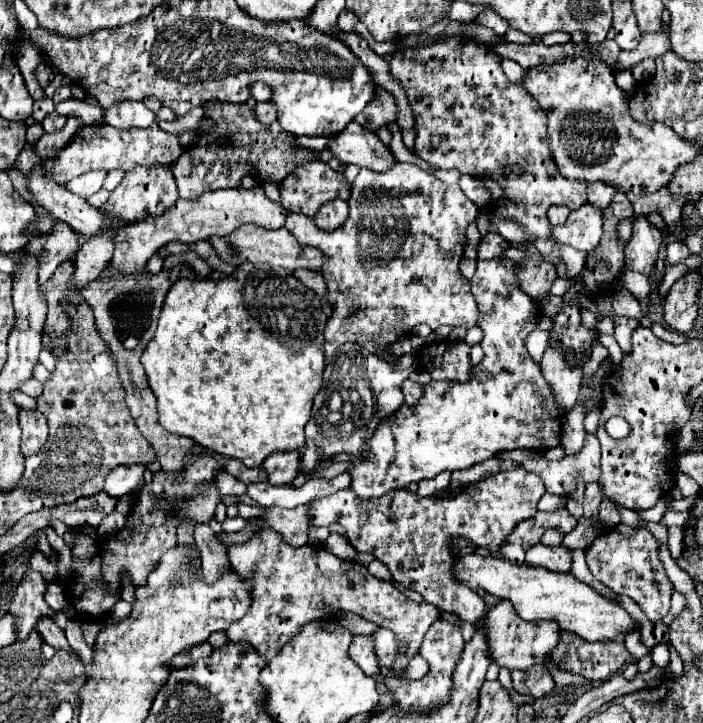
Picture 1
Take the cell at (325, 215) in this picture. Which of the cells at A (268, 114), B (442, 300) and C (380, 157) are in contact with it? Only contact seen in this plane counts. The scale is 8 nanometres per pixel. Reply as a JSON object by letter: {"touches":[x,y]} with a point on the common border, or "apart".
{"A":"apart","B":{"touches":[334,229]},"C":"apart"}

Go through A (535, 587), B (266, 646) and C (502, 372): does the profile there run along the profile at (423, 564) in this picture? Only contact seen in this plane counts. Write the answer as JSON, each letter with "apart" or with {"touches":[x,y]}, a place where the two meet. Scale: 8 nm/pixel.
{"A":{"touches":[457,580]},"B":{"touches":[433,605]},"C":{"touches":[373,497]}}

